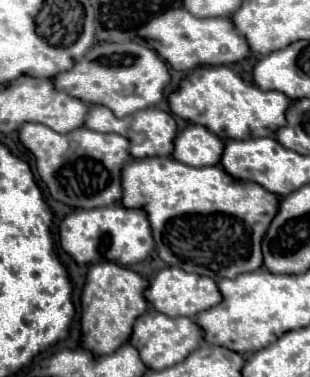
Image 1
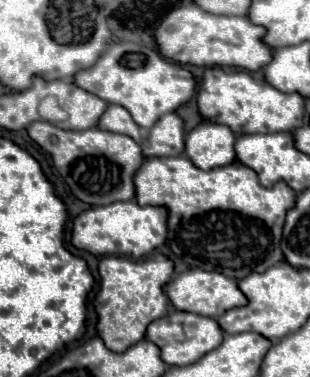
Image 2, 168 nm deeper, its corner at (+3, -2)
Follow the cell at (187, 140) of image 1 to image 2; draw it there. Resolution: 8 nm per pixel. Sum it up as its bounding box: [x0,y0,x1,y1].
[184,122,236,170]

